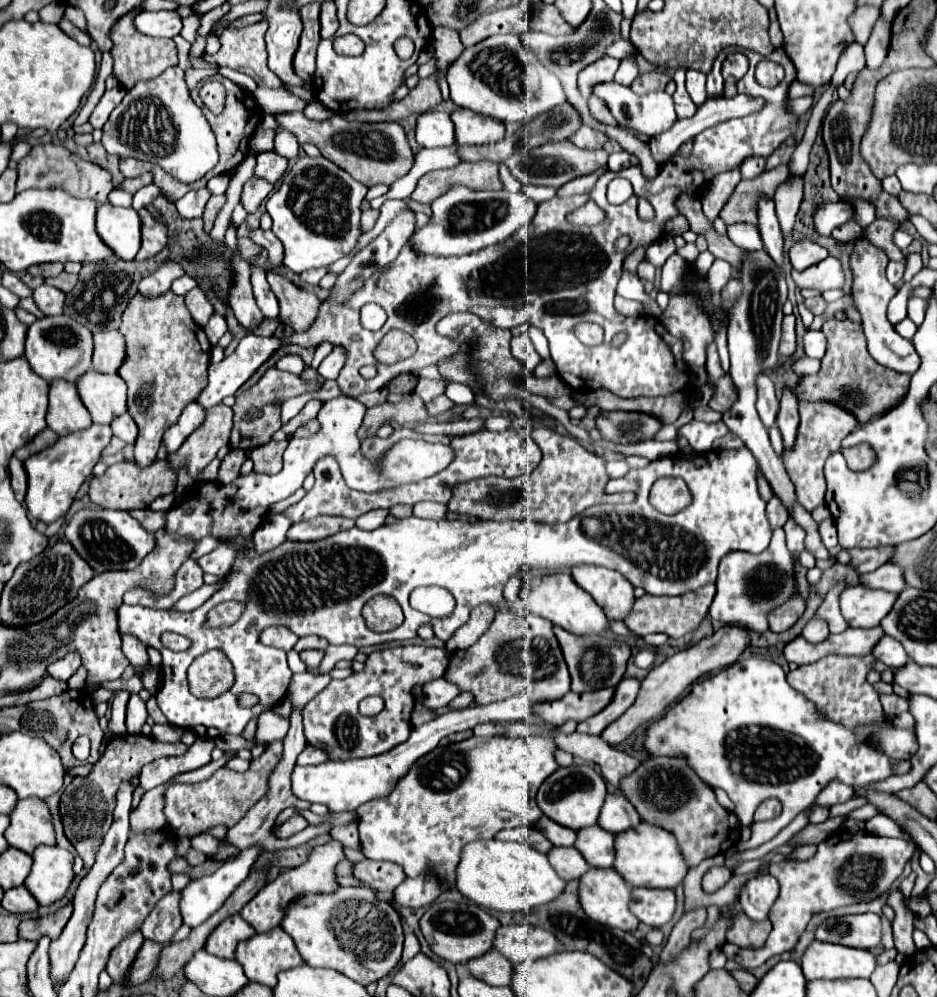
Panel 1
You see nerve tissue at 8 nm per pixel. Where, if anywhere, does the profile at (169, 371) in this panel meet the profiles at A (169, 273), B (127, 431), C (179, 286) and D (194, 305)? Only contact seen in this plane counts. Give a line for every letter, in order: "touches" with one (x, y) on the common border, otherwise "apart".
A: touches (153, 295)
B: touches (136, 425)
C: touches (176, 294)
D: touches (190, 314)

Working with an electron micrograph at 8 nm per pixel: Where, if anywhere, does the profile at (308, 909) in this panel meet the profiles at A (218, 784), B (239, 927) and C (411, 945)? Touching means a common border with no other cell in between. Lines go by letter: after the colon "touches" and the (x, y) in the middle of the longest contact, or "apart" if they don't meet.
A: apart
B: apart
C: touches (401, 951)

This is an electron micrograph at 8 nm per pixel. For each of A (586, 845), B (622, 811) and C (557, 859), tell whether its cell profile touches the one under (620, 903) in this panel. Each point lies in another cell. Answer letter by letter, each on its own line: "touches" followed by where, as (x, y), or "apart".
A: touches (600, 867)
B: apart
C: touches (584, 872)

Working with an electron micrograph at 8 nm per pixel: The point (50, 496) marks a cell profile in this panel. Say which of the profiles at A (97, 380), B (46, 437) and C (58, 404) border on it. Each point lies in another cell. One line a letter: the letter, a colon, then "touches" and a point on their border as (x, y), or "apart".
A: touches (101, 424)
B: touches (41, 450)
C: touches (76, 430)

